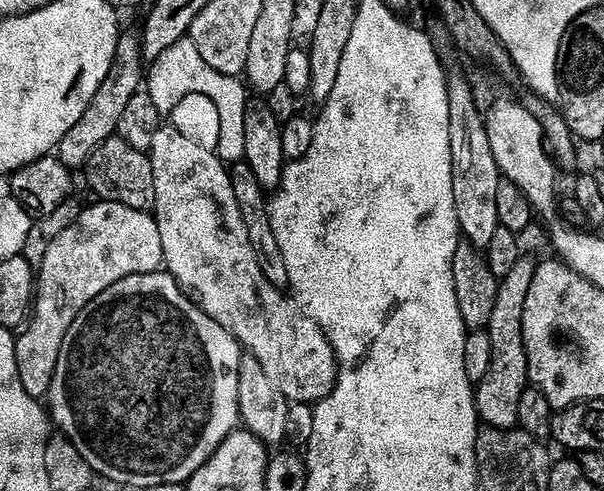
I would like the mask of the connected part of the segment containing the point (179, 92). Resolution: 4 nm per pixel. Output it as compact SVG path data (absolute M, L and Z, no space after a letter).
M188 37L164 50L150 67L150 71L149 68L147 71L145 89L155 102L155 107L159 109L161 116L171 117L180 102L189 95L208 97L219 109L219 126L221 126L213 150L226 164L240 162L245 155L245 113L249 104L246 84L236 76L223 75L211 68L211 65L200 56L193 40Z

